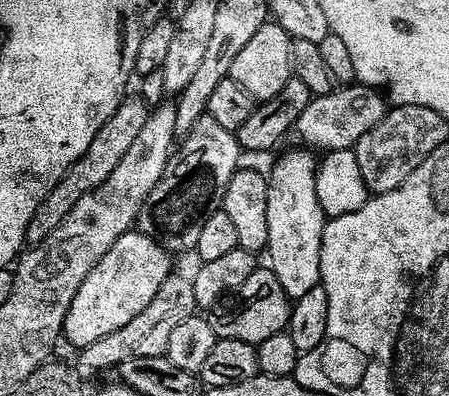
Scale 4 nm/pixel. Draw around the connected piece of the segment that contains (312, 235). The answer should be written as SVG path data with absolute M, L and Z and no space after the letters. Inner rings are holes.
M286 151L282 159L274 163L274 168L268 171L268 241L265 254L270 254L268 266L276 273L276 281L284 289L291 301L299 299L308 289L319 286L320 245L322 231L326 227L327 216L320 209L317 197L316 179L319 160L313 159L311 152Z

